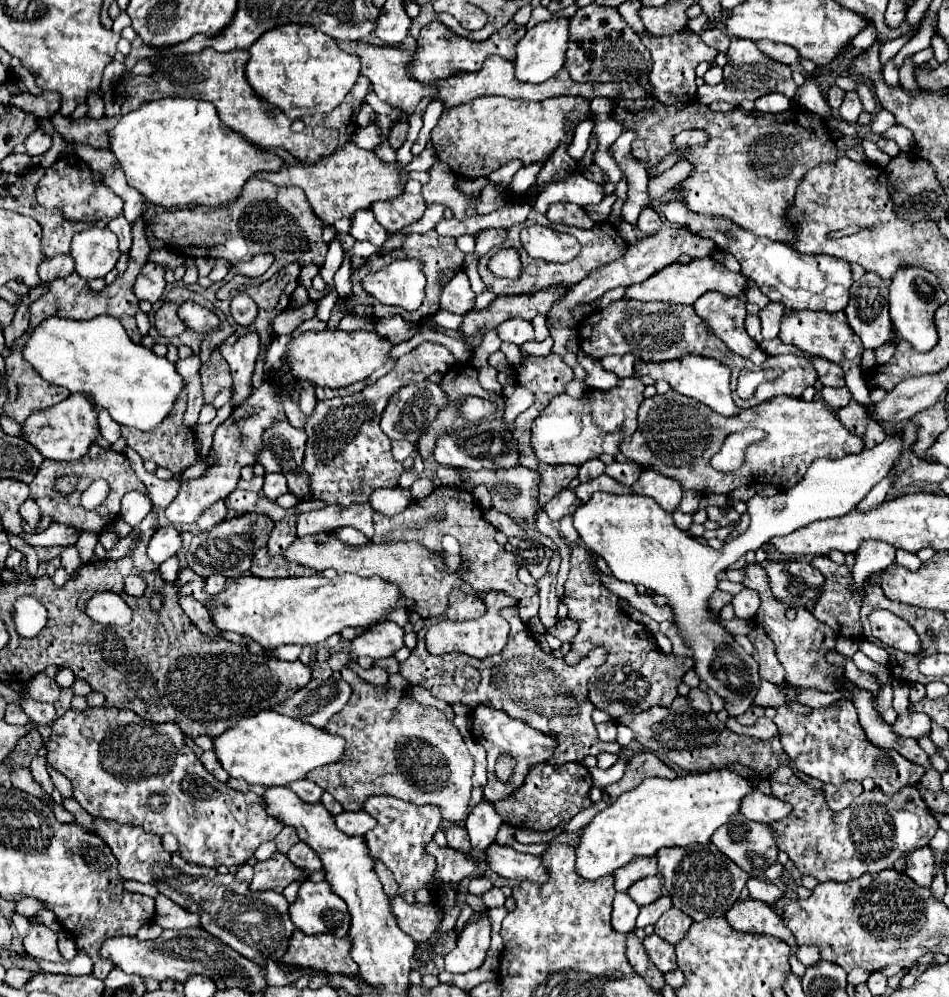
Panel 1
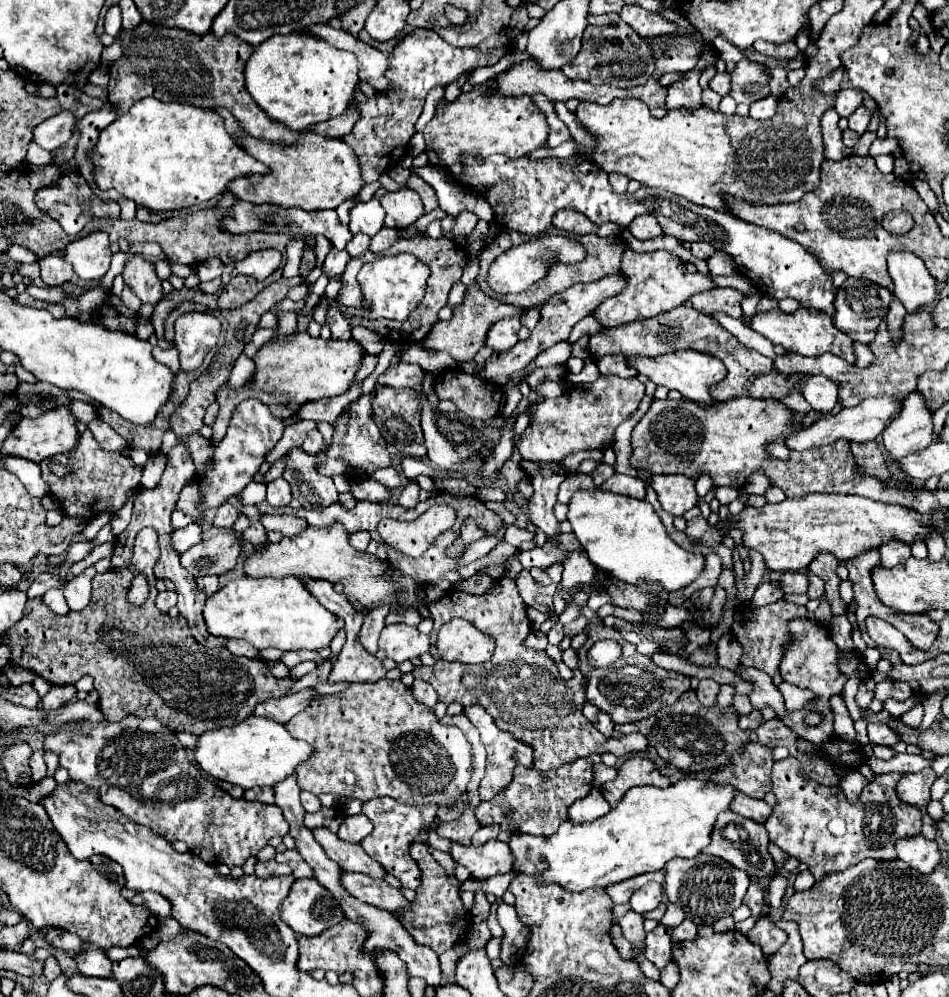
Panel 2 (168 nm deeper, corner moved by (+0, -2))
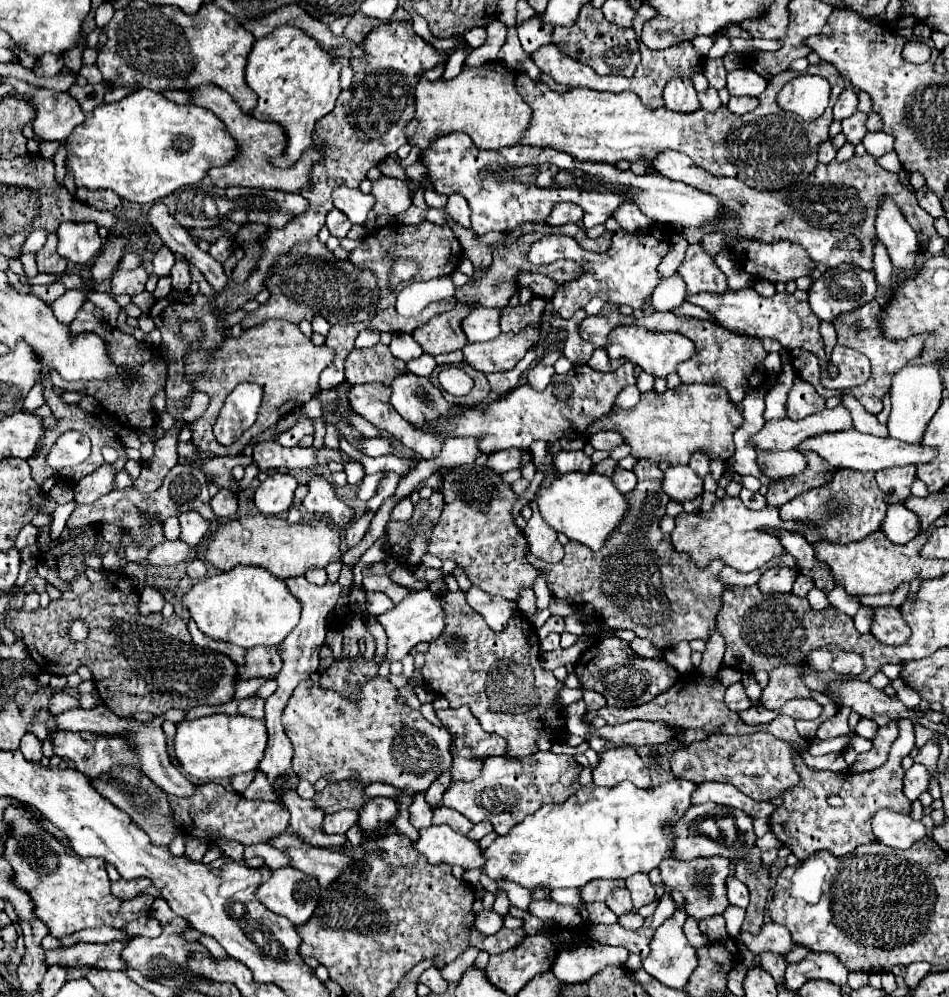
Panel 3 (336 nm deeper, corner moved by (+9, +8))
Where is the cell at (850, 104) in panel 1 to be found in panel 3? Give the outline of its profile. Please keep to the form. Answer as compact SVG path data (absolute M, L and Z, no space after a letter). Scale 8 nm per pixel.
M859 110L853 112L853 116L849 116L849 118L843 120L843 134L847 136L849 142L859 144L863 140L863 136L867 132L865 120L867 120L867 116L863 112L859 112Z

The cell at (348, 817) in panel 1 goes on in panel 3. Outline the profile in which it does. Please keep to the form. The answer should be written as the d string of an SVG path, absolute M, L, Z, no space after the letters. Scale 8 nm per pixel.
M339 810L335 814L325 816L323 828L329 834L345 834L351 826L355 826L359 820L359 814L355 810Z

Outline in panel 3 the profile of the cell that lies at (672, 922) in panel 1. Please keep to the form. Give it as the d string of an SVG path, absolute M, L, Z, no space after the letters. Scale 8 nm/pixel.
M687 916L685 926L683 926L683 932L685 932L689 944L695 946L695 948L701 948L701 946L709 944L709 940L707 940L707 938L701 934L701 930L699 930L699 922L697 922L693 916Z

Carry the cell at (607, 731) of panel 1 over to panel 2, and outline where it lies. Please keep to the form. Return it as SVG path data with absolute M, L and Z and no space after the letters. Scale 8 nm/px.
M598 712L598 716L594 718L594 722L592 722L604 736L612 736L612 730L614 730L614 722L612 722L612 718L606 714L606 712Z

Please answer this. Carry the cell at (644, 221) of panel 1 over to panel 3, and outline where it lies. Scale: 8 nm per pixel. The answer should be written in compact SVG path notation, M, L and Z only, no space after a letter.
M625 202L621 204L615 212L613 212L613 218L619 222L621 228L633 232L633 230L639 230L639 228L647 228L653 224L653 220L649 220L639 208L637 204L633 202Z

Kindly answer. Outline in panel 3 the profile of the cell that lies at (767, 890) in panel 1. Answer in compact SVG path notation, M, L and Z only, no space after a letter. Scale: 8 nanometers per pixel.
M729 876L727 896L729 896L729 902L739 906L739 908L745 908L749 904L749 890L747 890L747 886L741 880L737 880L735 876Z

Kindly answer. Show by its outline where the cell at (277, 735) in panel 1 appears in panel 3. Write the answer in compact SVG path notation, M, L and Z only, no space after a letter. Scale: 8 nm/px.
M211 714L197 720L183 720L177 724L175 734L175 756L183 770L199 780L231 778L237 774L255 772L267 748L265 720L239 714Z

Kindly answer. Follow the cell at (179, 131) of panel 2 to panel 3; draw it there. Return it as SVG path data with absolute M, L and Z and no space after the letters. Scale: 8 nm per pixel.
M143 88L127 94L119 102L97 106L87 114L85 122L79 124L67 140L67 166L71 166L77 186L85 186L89 190L107 188L117 192L123 200L153 204L183 186L199 184L209 168L229 164L237 158L239 150L241 146L237 140L229 136L225 124L221 124L213 112L195 104L175 104L163 94Z

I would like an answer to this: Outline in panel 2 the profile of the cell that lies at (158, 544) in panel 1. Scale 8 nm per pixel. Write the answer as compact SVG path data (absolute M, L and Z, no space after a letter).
M188 524L186 528L180 528L180 530L174 530L172 532L172 546L178 548L176 552L186 552L192 544L198 544L202 540L202 528L198 524Z

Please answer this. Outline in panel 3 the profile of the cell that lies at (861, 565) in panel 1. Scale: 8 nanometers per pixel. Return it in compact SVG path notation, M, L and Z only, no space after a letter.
M893 504L887 508L885 520L881 522L881 532L893 544L907 544L909 540L913 540L919 534L919 520L905 506Z

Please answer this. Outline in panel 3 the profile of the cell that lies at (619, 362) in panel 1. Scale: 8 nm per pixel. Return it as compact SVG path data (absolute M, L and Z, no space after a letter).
M595 348L591 360L589 360L589 366L593 366L595 370L603 370L603 372L609 372L609 370L616 370L619 366L624 364L627 360L623 357L611 360L605 352L605 348Z

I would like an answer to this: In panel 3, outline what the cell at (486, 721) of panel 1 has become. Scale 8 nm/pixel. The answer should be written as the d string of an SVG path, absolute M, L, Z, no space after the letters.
M459 706L459 708L447 708L447 710L437 710L437 716L439 720L445 724L445 726L451 726L453 732L455 732L455 752L453 752L453 768L451 768L451 774L453 774L453 782L469 782L469 780L475 780L477 776L481 776L481 766L483 766L483 760L487 756L495 756L495 754L507 754L507 742L499 736L499 734L489 734L481 728L479 720L471 714L469 706Z

